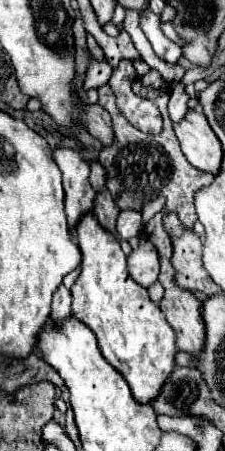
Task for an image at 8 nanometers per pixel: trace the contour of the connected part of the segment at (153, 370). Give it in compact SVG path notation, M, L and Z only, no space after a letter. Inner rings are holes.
M87 212L79 222L77 222L77 244L81 248L81 254L83 254L83 260L81 260L81 272L79 272L79 278L75 280L75 284L71 286L71 296L73 296L73 314L85 322L97 336L99 340L99 348L101 348L101 354L105 356L105 360L115 366L123 376L125 380L129 382L131 386L131 392L135 396L135 400L139 402L151 402L165 378L171 374L175 362L175 354L177 354L177 348L175 348L175 332L173 328L167 324L161 308L149 298L147 290L141 288L127 272L127 256L123 254L121 250L121 244L119 244L119 238L117 234L111 234L111 232L105 232L105 228L101 228L101 224L97 224L97 218Z

